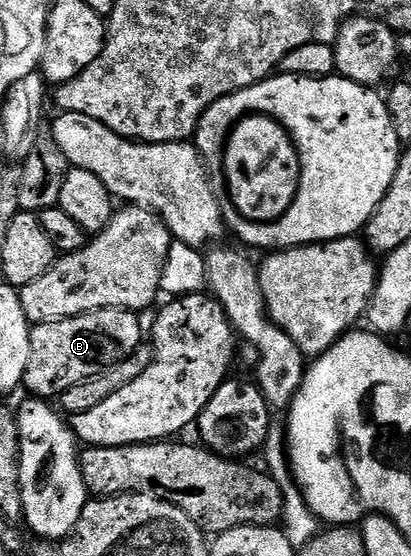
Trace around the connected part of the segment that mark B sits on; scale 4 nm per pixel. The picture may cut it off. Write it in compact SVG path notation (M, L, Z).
M101 308L98 312L85 312L81 316L72 316L66 320L36 325L30 334L31 354L23 383L24 391L29 391L29 394L37 398L60 398L67 390L71 390L71 386L91 380L111 365L126 360L143 344L141 324L137 319L138 313L126 312L123 308Z

